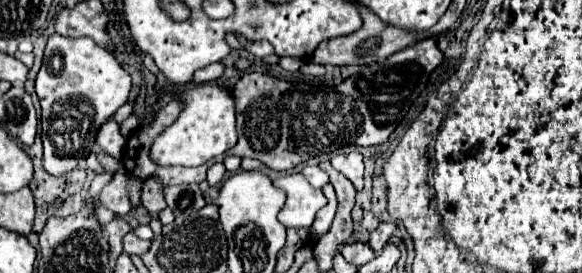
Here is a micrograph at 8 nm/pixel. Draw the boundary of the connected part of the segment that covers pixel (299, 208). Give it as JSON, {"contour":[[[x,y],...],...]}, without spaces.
{"contour":[[[300,172],[276,178],[274,186],[286,192],[286,204],[278,212],[278,220],[286,228],[310,228],[316,212],[326,204],[322,190],[310,186]]]}

